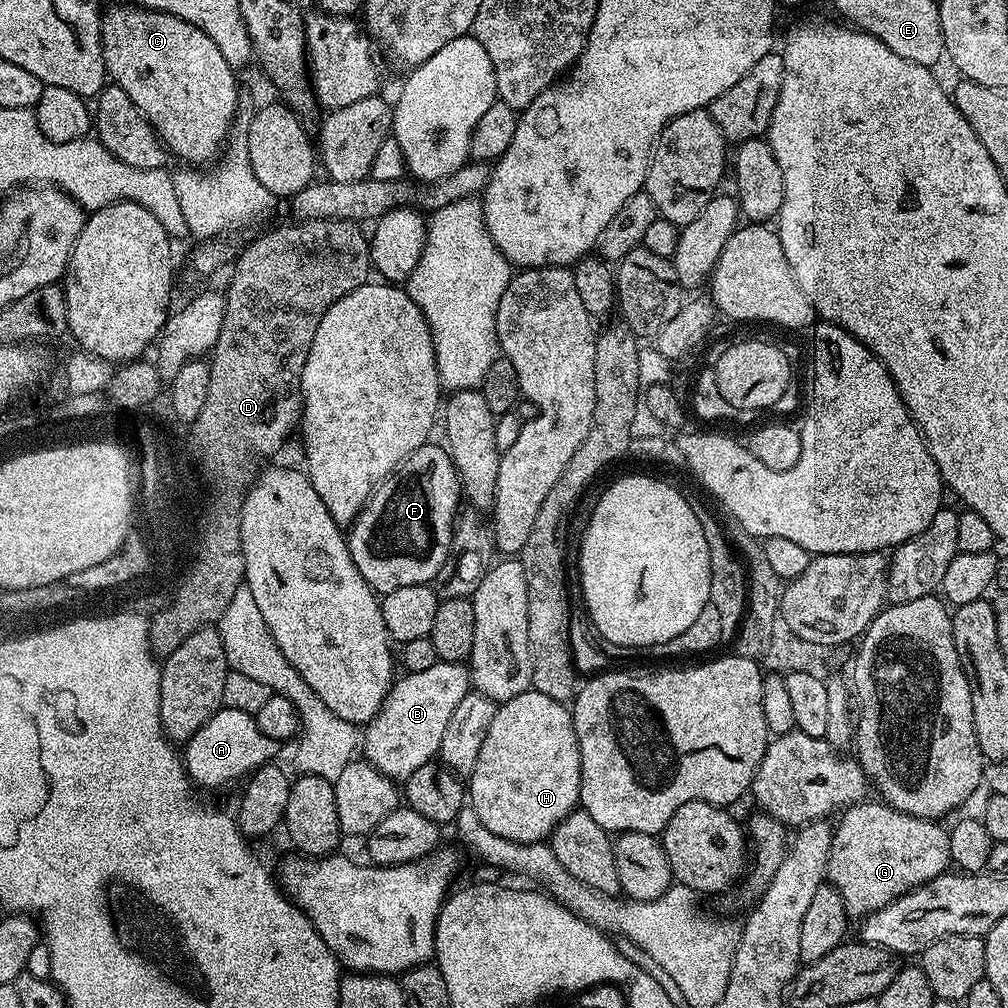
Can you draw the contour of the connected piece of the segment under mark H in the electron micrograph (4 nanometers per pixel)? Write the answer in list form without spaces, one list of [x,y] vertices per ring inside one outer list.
[[[535,690],[503,701],[496,709],[494,722],[490,722],[490,730],[486,730],[486,742],[482,742],[478,763],[467,781],[466,796],[482,826],[498,838],[531,844],[547,841],[580,803],[580,751],[569,705]]]

